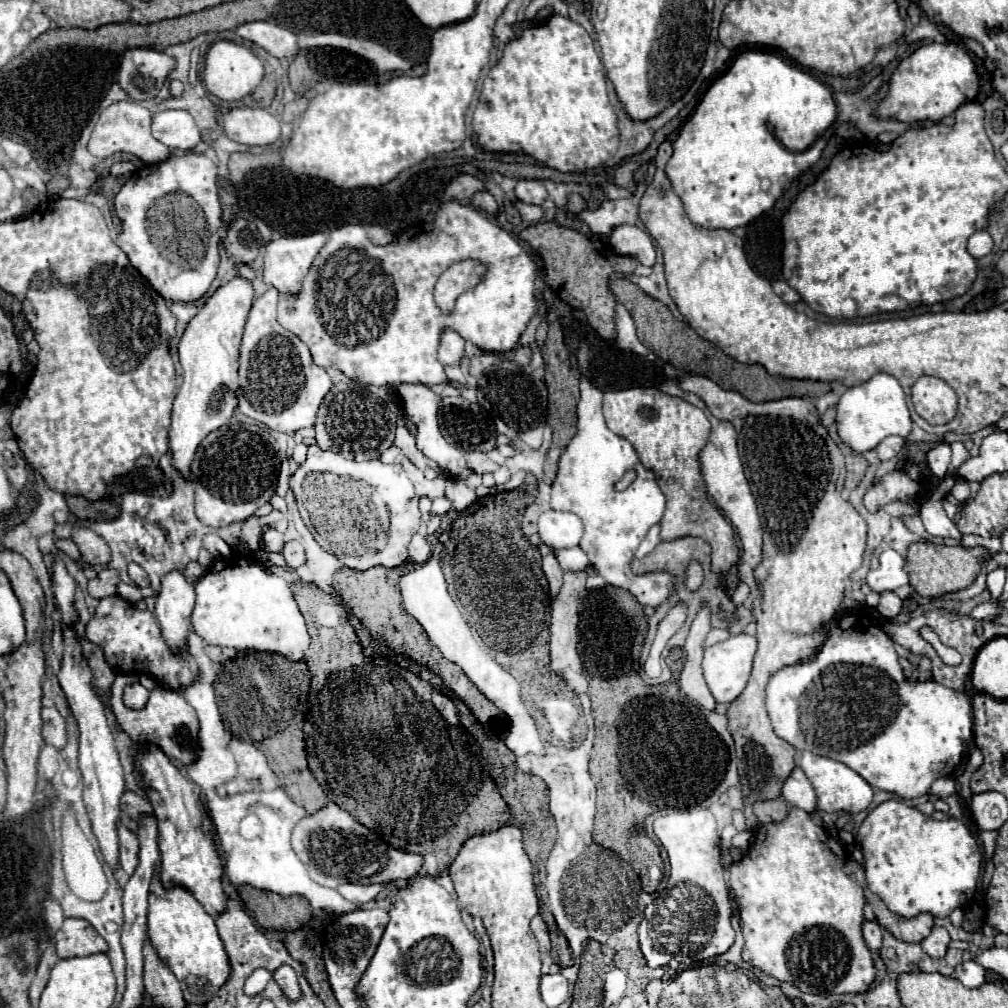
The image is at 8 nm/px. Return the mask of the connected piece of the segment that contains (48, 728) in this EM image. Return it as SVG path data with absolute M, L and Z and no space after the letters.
M42 709L42 721L44 721L44 741L48 745L54 745L58 751L66 747L66 729L64 729L64 719L56 709Z

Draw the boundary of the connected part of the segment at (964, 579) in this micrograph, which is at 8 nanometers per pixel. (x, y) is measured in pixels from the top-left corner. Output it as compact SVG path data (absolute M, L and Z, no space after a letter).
M912 543L906 555L906 573L910 577L910 585L922 597L938 597L944 593L960 591L972 585L974 577L980 571L980 563L988 553L980 547L948 547L948 545L934 545L934 543Z

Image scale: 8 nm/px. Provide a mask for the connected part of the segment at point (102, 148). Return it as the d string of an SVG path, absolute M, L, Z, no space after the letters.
M136 101L112 103L110 107L106 107L102 111L102 115L94 127L92 137L88 141L88 151L100 159L110 157L112 153L130 153L150 165L166 161L170 157L170 149L152 137L150 119L152 119L152 113L146 107L138 105Z

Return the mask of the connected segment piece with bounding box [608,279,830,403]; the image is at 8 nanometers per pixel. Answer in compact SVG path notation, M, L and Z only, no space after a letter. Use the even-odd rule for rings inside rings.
M628 279L610 281L608 289L614 295L614 299L620 305L624 305L626 311L632 315L632 319L636 323L638 339L656 357L664 359L666 363L670 363L670 365L674 365L678 369L686 369L688 373L708 377L708 379L712 379L716 385L720 385L726 391L738 391L740 395L744 395L752 403L776 401L776 399L786 399L786 397L818 397L818 395L824 395L830 389L828 383L822 383L822 381L780 379L780 377L772 377L770 373L766 373L766 369L762 365L742 365L742 363L738 363L736 359L728 357L718 347L714 347L710 341L704 341L702 337L698 337L696 331L688 323L674 319L666 305L662 305L660 301L656 301L656 299L648 297L646 293L642 293ZM660 343L662 343L662 355L660 355Z

